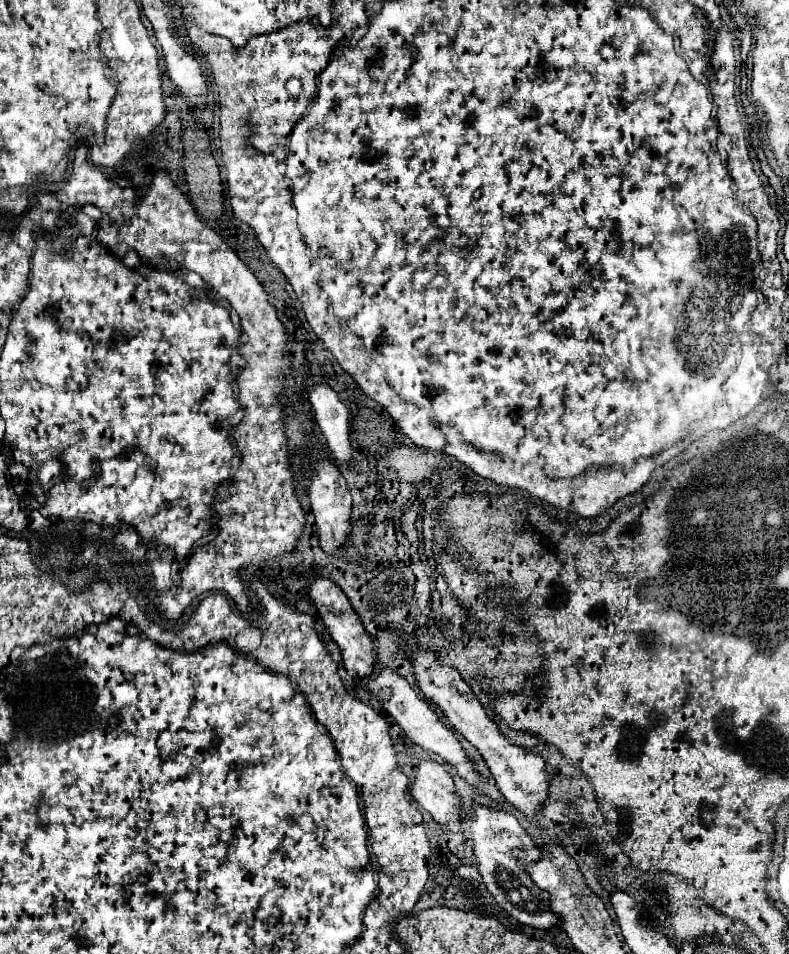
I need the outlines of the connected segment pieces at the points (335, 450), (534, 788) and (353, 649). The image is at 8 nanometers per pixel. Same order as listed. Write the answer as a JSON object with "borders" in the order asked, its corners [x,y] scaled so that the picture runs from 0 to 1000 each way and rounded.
{"borders":[[[[401,403],[393,407],[393,421],[401,434],[401,442],[413,459],[413,465],[423,480],[433,486],[446,486],[444,444],[441,430],[428,419],[428,413],[416,403]]],[[[517,679],[517,681],[522,683],[525,690],[525,706],[532,723],[560,742],[560,746],[568,751],[570,761],[608,786],[608,790],[613,792],[621,805],[621,811],[629,818],[629,824],[634,826],[634,830],[639,830],[641,841],[657,847],[669,860],[677,860],[677,855],[695,839],[695,824],[697,824],[697,811],[692,809],[692,799],[687,797],[687,792],[674,786],[646,780],[641,771],[631,765],[629,757],[619,753],[613,740],[606,736],[596,719],[588,717],[588,713],[575,700],[555,696],[553,688],[537,681],[527,681],[527,679]]],[[[401,606],[390,618],[395,631],[401,633],[411,656],[416,658],[416,662],[421,665],[423,673],[428,675],[428,679],[433,681],[433,690],[436,690],[436,700],[444,709],[449,711],[466,711],[474,702],[474,696],[479,692],[479,683],[477,683],[477,675],[471,671],[471,667],[461,660],[454,644],[449,642],[449,637],[444,635],[444,629],[439,627],[439,623],[416,606]]]]}

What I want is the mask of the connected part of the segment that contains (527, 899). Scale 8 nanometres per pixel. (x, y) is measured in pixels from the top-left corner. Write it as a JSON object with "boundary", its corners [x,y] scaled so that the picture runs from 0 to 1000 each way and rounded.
{"boundary":[[[603,845],[593,864],[596,864],[593,872],[598,874],[598,881],[601,881],[601,897],[603,897],[606,912],[611,916],[611,922],[619,935],[626,939],[631,950],[659,969],[667,969],[674,973],[707,971],[712,962],[707,962],[700,956],[695,948],[697,937],[692,933],[684,933],[667,914],[669,906],[684,901],[684,891],[664,872],[659,862],[646,851]]]}

